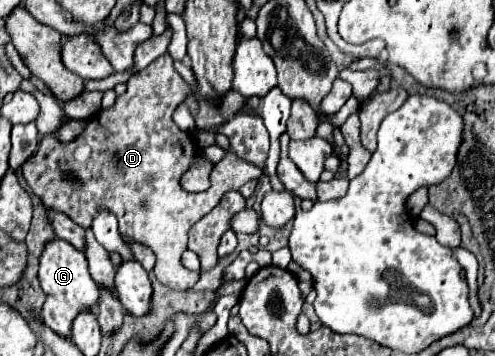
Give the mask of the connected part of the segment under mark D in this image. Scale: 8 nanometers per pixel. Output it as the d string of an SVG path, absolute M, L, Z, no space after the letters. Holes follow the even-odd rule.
M164 53L162 57L158 57L156 61L152 61L146 69L142 69L138 75L130 77L128 81L128 91L124 95L118 97L118 101L114 103L114 107L104 109L98 113L98 119L88 121L86 131L72 143L58 143L54 139L54 135L44 135L40 141L40 147L36 151L36 155L32 155L26 163L30 167L30 171L22 171L24 179L28 181L30 189L44 201L46 207L50 207L50 211L58 211L68 215L74 223L78 223L80 227L88 229L92 223L92 217L96 215L98 207L104 205L108 207L116 217L118 217L118 229L120 235L130 235L136 243L146 245L154 251L156 255L156 267L154 267L154 275L168 287L172 289L192 289L196 285L196 281L200 279L200 273L192 273L180 263L180 257L186 249L188 243L188 231L190 227L200 221L206 213L210 213L220 197L230 191L230 189L240 189L244 183L252 181L252 179L260 179L262 169L248 163L246 159L238 157L236 153L228 151L216 165L212 171L212 187L204 193L186 193L184 189L180 189L180 177L182 173L190 167L190 163L196 157L196 147L192 143L192 135L184 133L178 129L178 125L172 121L172 113L174 109L184 101L184 93L190 91L190 85L174 71L172 67L172 57L168 53ZM86 143L90 147L90 159L86 163L78 163L74 159L74 149L76 145ZM64 173L72 173L76 179L76 183L62 179Z

